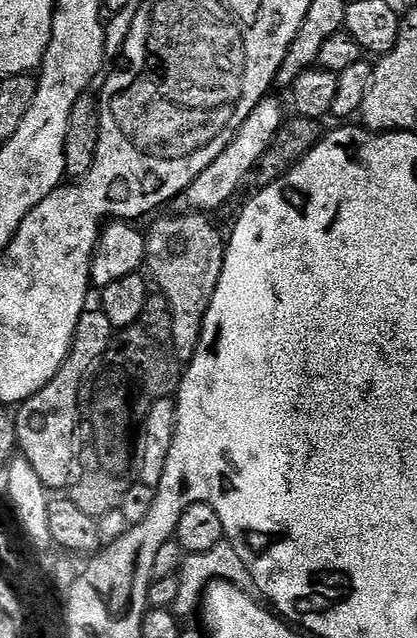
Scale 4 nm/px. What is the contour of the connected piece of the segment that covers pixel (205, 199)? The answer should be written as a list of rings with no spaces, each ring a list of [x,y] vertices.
[[[269,95],[258,102],[254,111],[250,111],[246,123],[238,127],[226,151],[222,151],[222,155],[218,155],[218,159],[214,159],[214,163],[210,163],[210,167],[206,167],[206,171],[202,171],[202,175],[198,175],[198,179],[194,179],[194,183],[190,183],[190,187],[186,187],[183,193],[175,198],[174,205],[177,205],[177,210],[195,211],[205,215],[215,214],[215,209],[222,208],[239,191],[240,184],[251,178],[260,157],[268,150],[274,135],[278,135],[280,126],[286,120],[283,107],[274,97]]]

